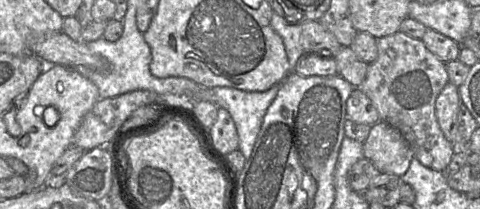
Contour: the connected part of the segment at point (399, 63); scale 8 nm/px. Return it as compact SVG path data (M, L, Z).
M402 32L376 41L378 56L368 64L365 80L354 88L360 88L370 98L381 121L401 132L423 166L446 173L454 146L445 138L435 114L436 99L449 82L446 63L431 53L421 39Z

